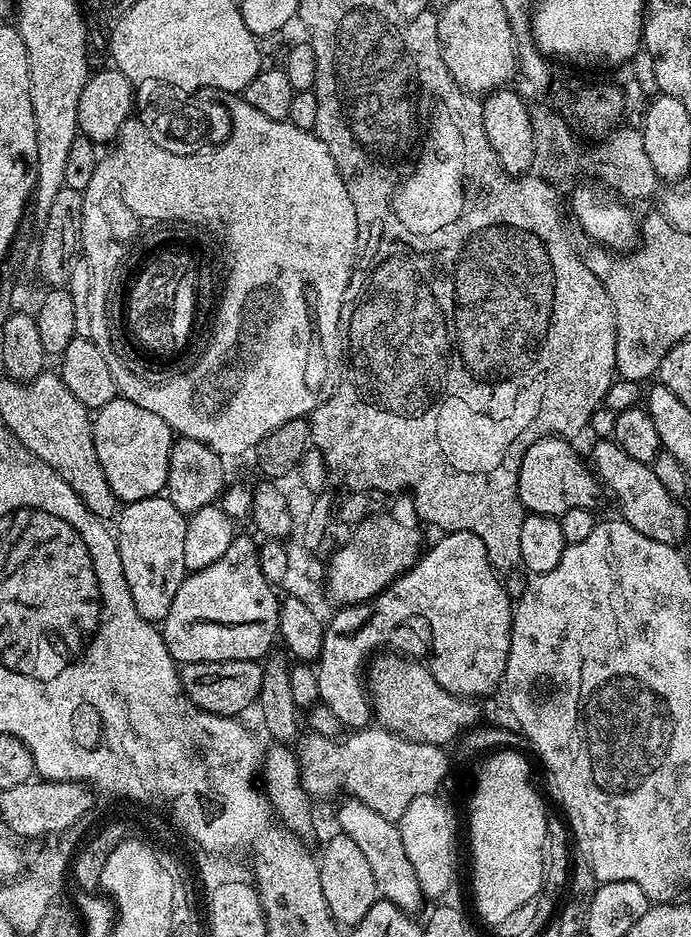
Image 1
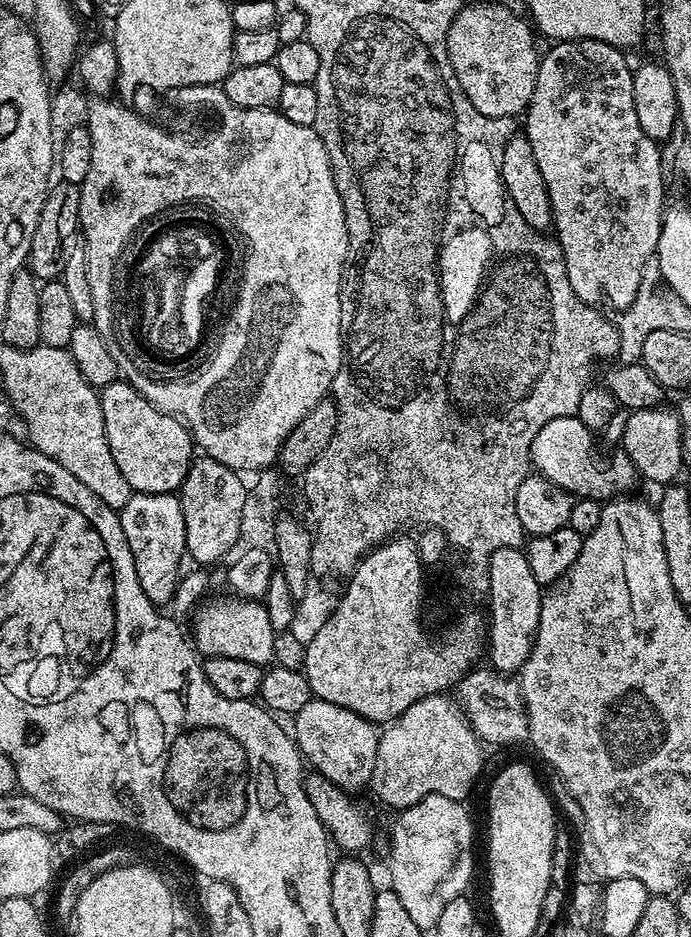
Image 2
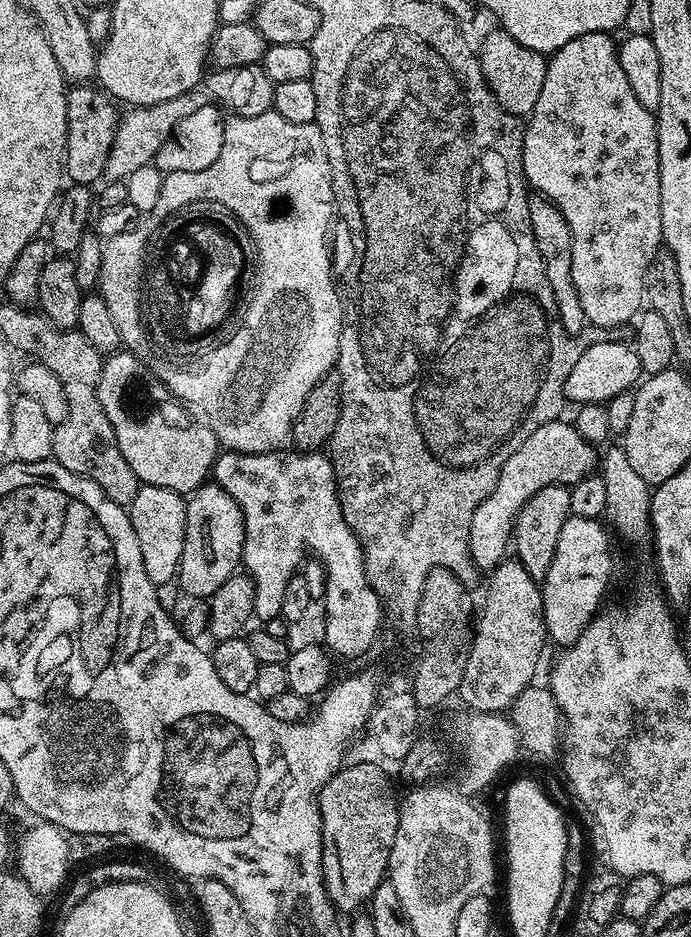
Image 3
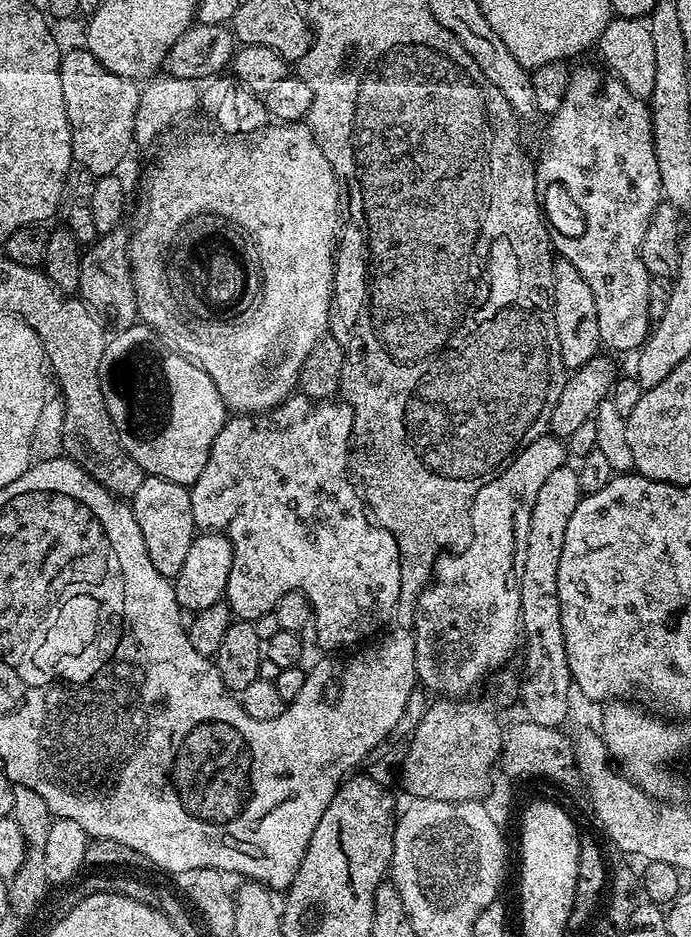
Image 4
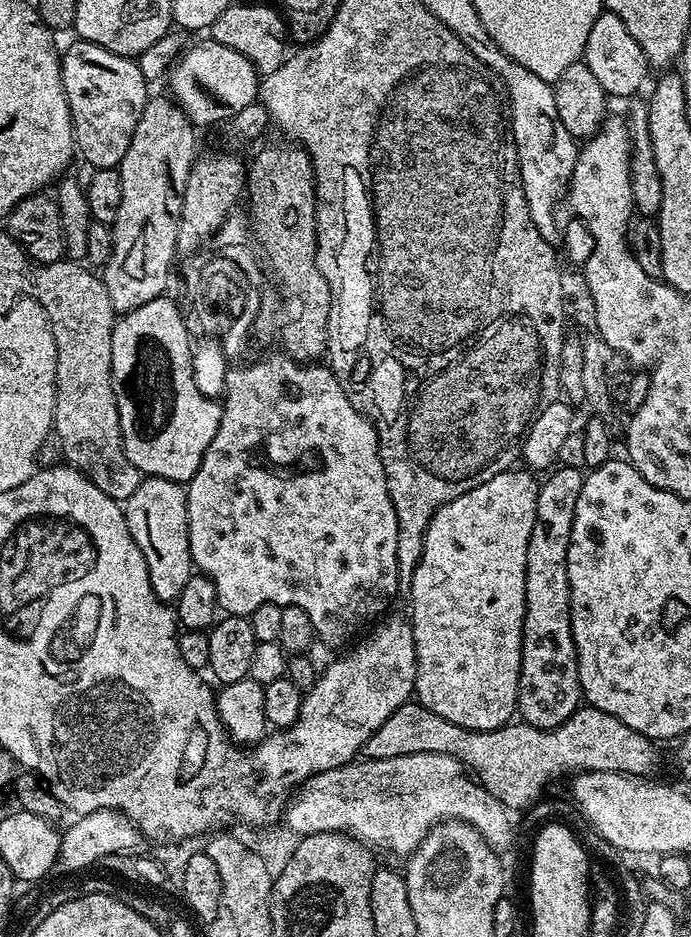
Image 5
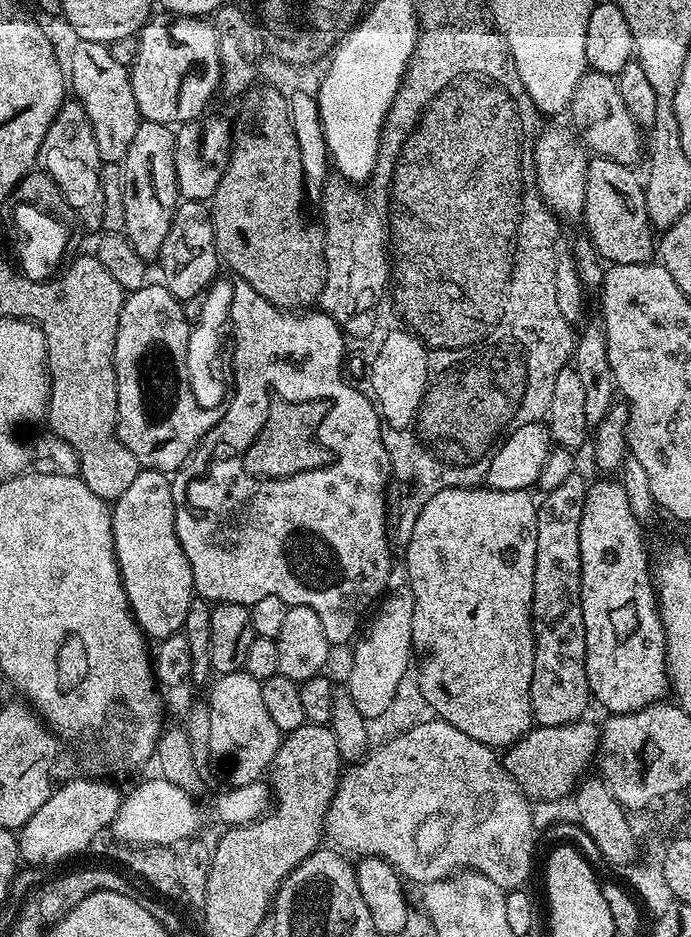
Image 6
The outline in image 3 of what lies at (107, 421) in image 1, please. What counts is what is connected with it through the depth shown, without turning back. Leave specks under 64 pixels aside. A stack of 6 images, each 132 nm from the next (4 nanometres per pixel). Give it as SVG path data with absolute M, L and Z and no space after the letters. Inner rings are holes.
M127 350L111 353L103 361L96 389L102 402L102 410L106 410L110 426L114 426L114 438L118 438L118 450L122 450L122 458L130 462L130 470L138 474L141 484L162 486L166 490L191 494L209 479L218 455L216 435L210 431L207 424L188 417L189 409L168 391L166 385L144 361Z

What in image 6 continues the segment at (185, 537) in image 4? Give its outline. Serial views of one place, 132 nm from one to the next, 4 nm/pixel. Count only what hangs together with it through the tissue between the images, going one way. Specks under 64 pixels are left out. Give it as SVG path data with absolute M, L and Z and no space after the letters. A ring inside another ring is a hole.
M141 470L134 483L111 505L112 533L114 534L114 550L116 561L120 567L120 581L128 595L128 604L132 607L132 615L136 623L144 631L149 641L159 642L170 638L181 631L186 622L186 610L190 610L190 602L194 598L190 562L186 562L186 554L178 542L176 523L174 522L174 498L172 482L165 473Z

